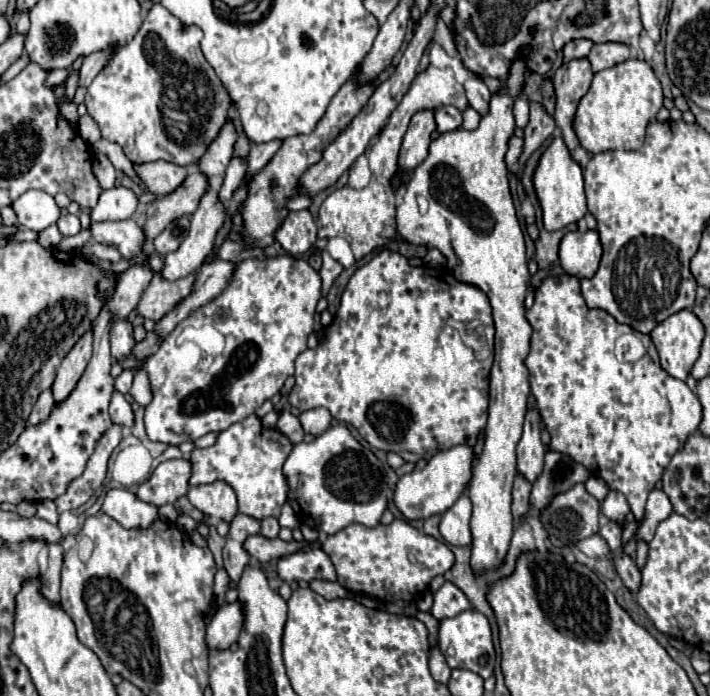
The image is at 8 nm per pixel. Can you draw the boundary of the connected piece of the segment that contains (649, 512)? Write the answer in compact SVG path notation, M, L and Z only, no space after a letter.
M654 488L648 495L645 509L644 521L635 533L637 541L649 543L653 539L655 527L659 521L667 519L673 508L668 496L663 490Z

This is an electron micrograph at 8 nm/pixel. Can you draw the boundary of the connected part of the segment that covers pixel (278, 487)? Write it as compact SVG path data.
M249 415L245 421L231 425L217 435L217 441L207 449L193 449L189 455L191 477L189 487L225 481L233 487L239 503L239 511L253 519L279 517L283 503L289 499L289 481L283 475L285 457L289 457L293 443L275 427L263 427L257 415Z

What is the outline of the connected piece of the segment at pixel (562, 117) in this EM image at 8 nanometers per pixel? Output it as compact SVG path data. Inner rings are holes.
M577 59L571 63L561 65L555 71L555 95L557 95L557 109L555 109L555 123L561 129L563 141L571 153L581 145L577 141L577 133L573 129L573 117L577 113L577 105L581 97L589 91L593 81L593 71L587 59Z

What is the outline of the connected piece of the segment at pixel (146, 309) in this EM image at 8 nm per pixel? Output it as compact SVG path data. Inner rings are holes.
M161 273L153 275L149 289L141 295L141 303L137 305L137 313L145 319L159 321L169 309L173 309L181 299L185 299L195 283L195 275L187 275L181 281L165 281Z

